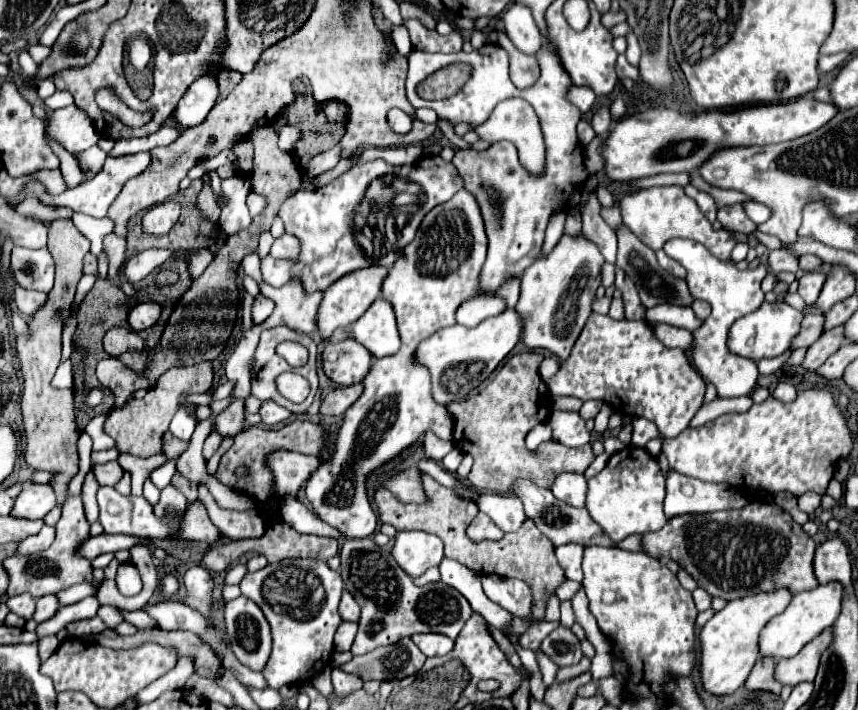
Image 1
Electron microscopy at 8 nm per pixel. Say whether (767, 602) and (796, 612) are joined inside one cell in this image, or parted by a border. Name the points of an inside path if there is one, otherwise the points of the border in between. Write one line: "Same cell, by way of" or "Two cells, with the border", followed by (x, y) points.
Two cells, with the border (760, 656), (761, 631), (777, 615), (785, 611), (794, 594)

